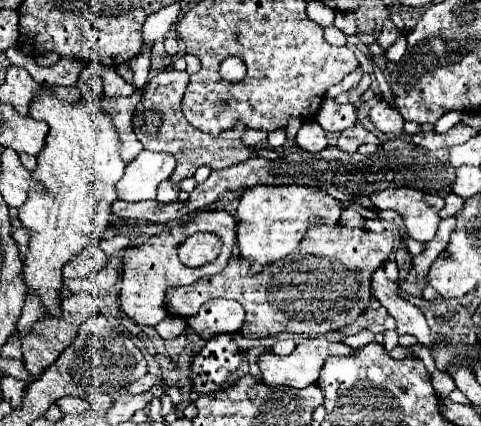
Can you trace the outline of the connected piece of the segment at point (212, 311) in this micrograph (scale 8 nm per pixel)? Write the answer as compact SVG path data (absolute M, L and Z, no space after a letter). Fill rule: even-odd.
M208 300L202 304L196 316L188 320L188 326L204 340L216 334L234 334L242 328L244 310L238 302L230 300Z

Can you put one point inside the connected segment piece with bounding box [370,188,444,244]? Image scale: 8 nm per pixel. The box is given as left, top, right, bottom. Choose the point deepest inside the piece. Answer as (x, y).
(420, 210)

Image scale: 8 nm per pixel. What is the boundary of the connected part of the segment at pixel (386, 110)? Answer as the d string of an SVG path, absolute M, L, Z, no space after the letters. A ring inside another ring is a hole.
M386 100L378 102L372 110L370 110L370 120L374 122L374 126L380 132L388 132L388 134L402 134L404 128L404 120L396 110L390 110L390 106L386 106Z

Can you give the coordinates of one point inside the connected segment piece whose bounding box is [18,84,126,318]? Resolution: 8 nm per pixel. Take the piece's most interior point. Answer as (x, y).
(79, 167)

